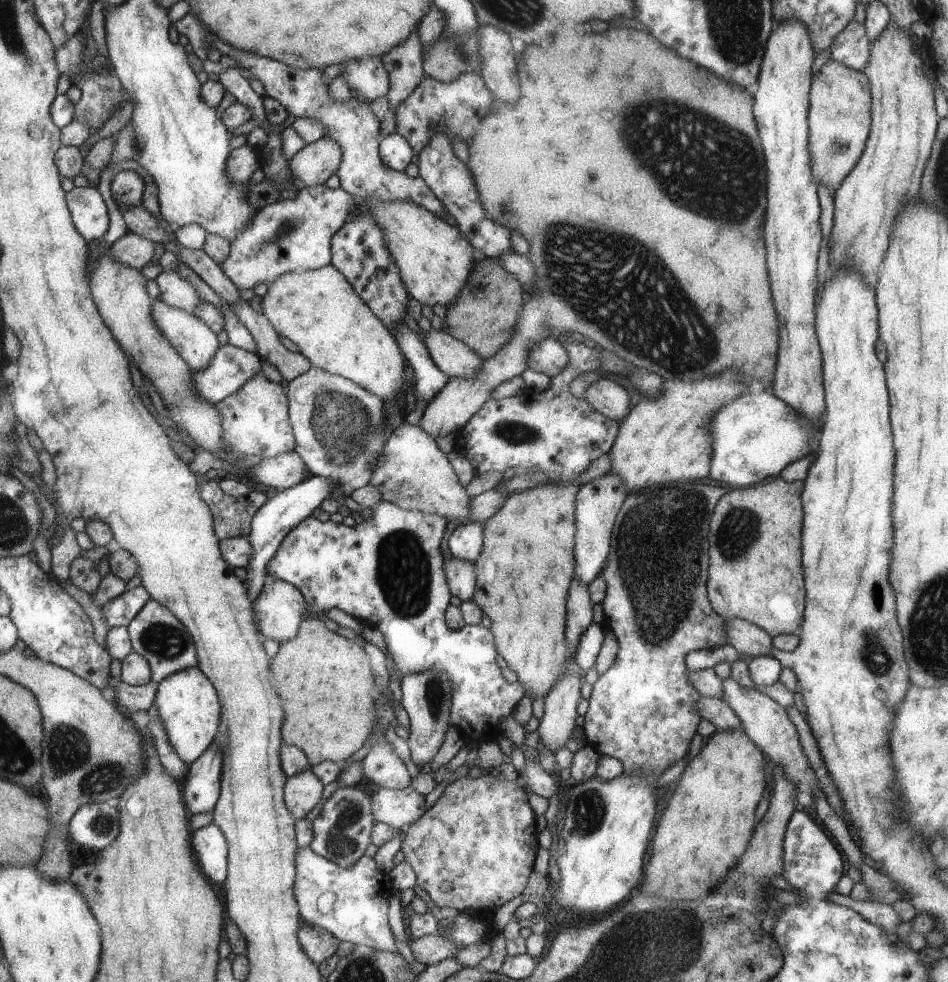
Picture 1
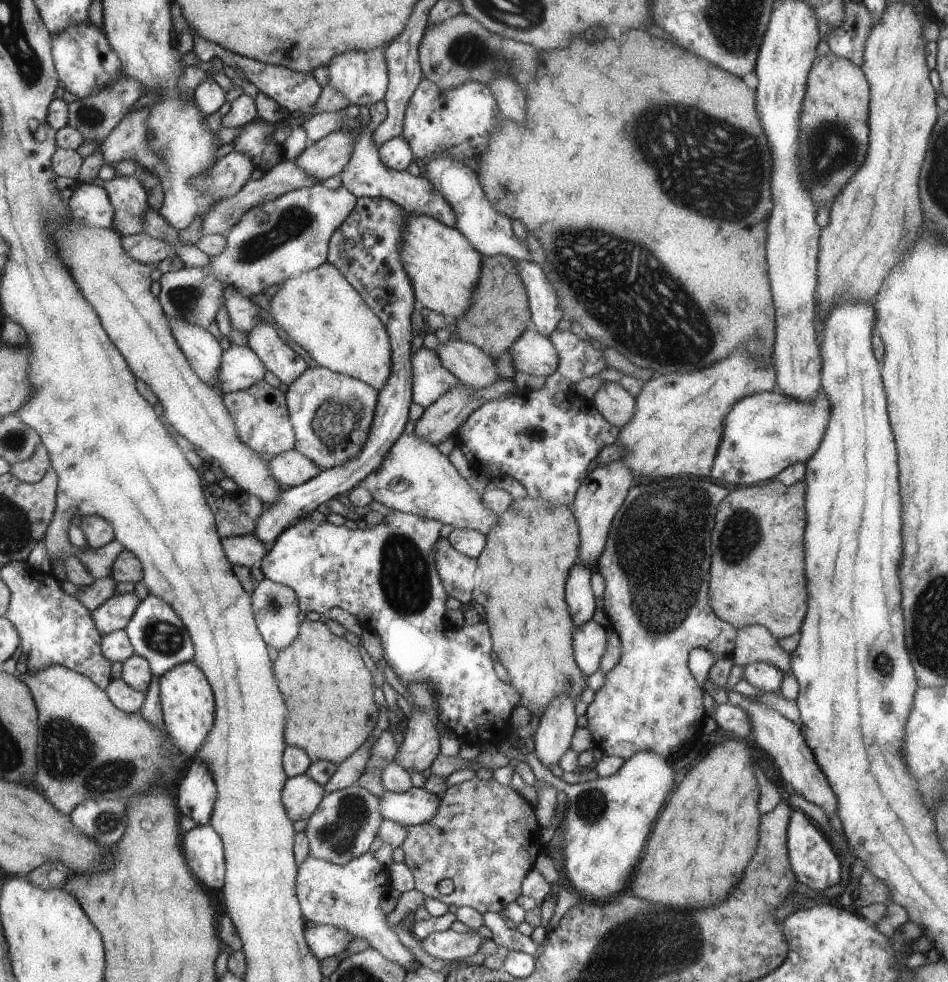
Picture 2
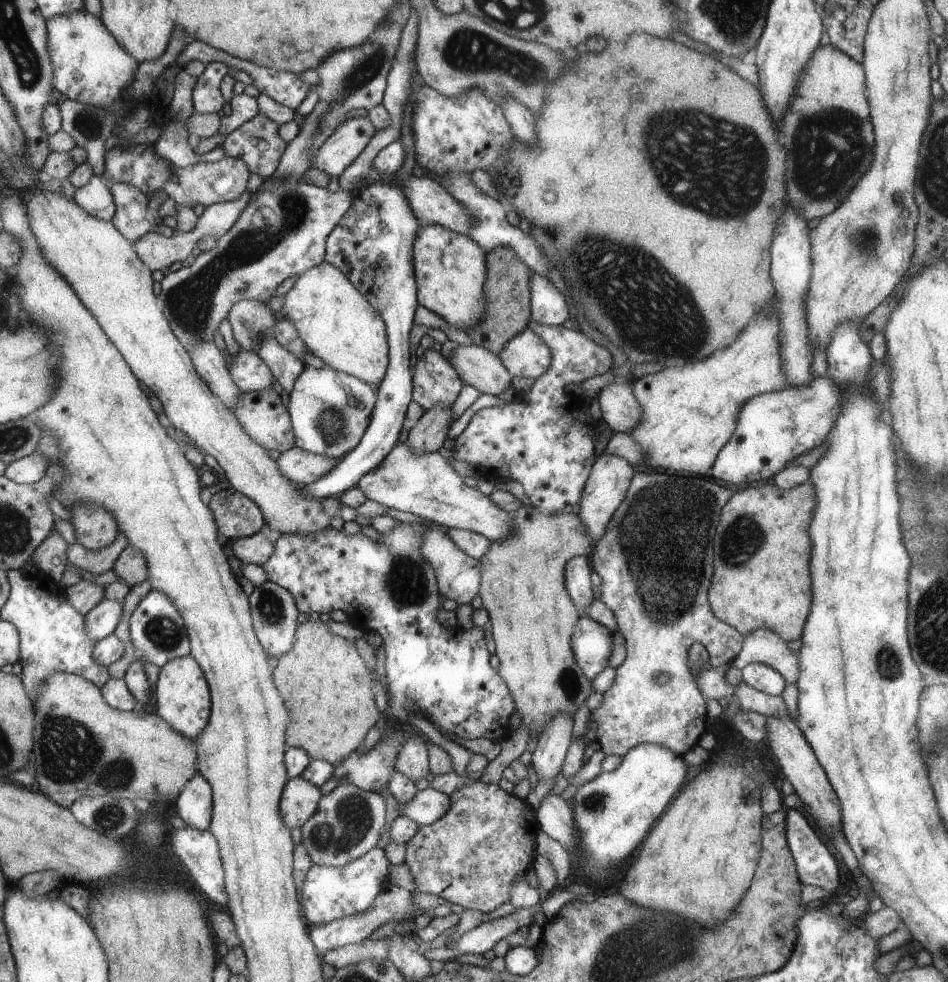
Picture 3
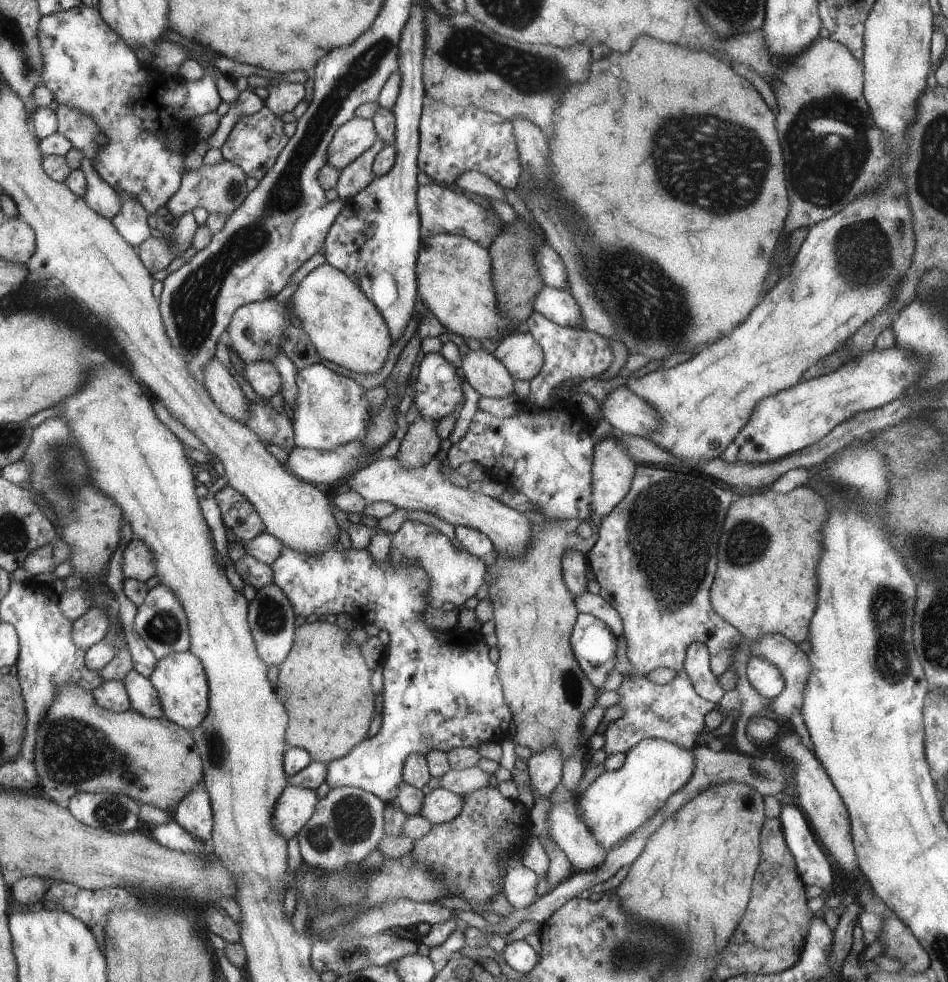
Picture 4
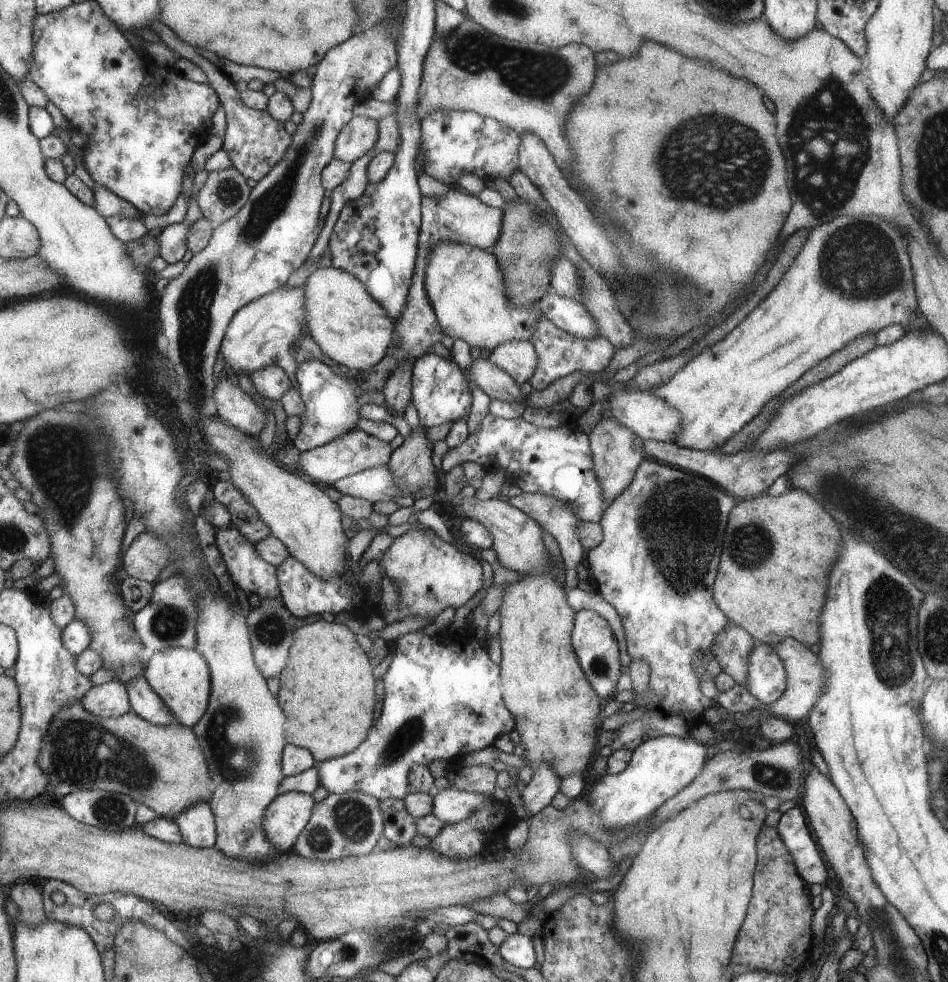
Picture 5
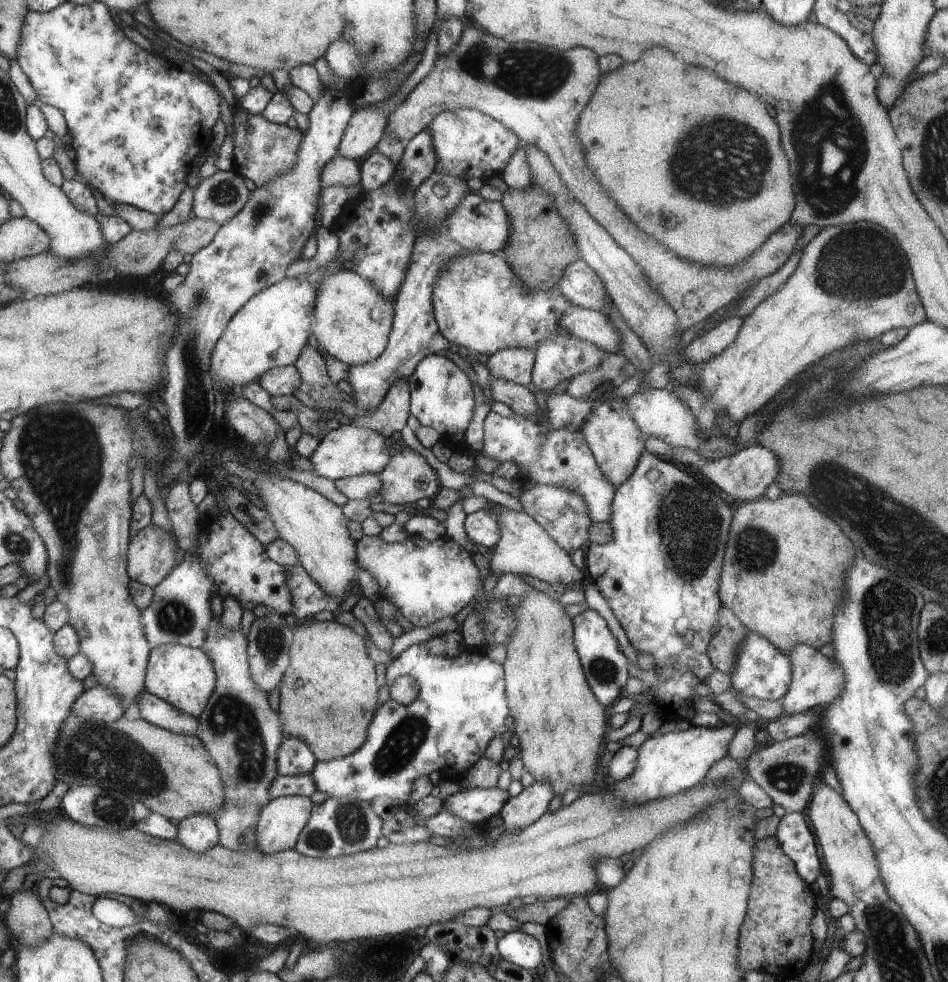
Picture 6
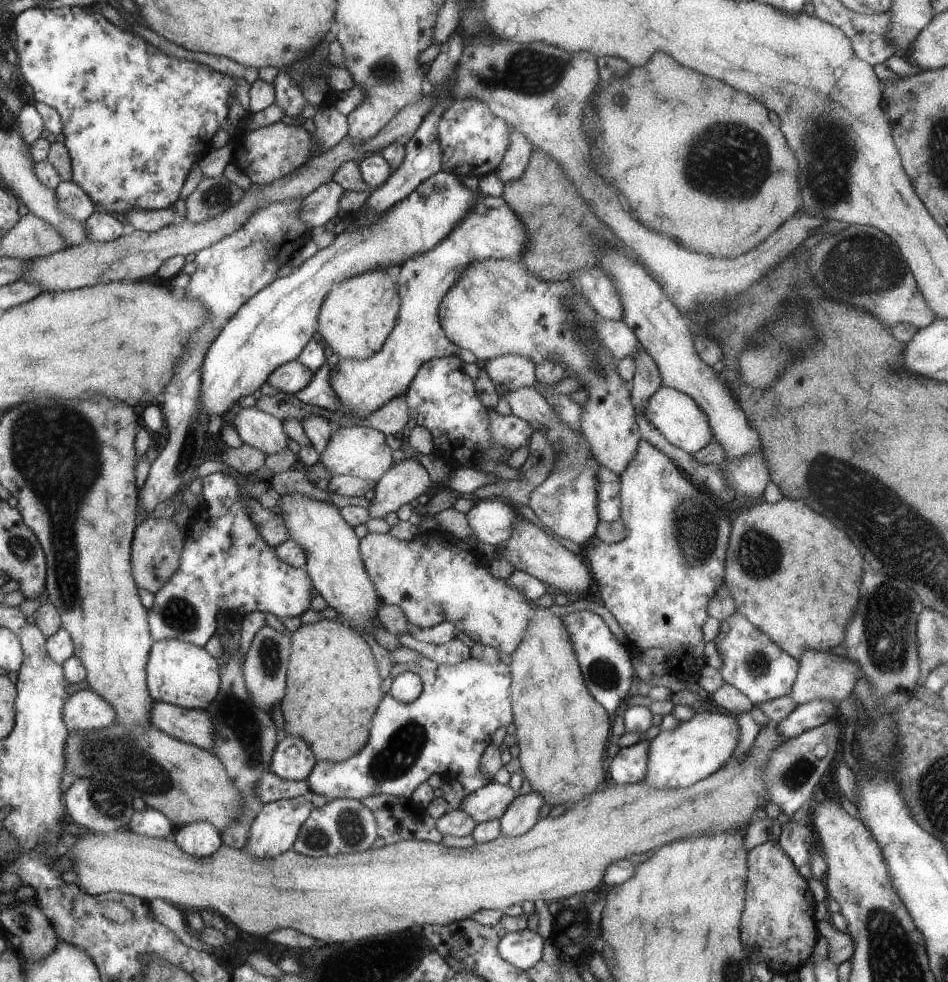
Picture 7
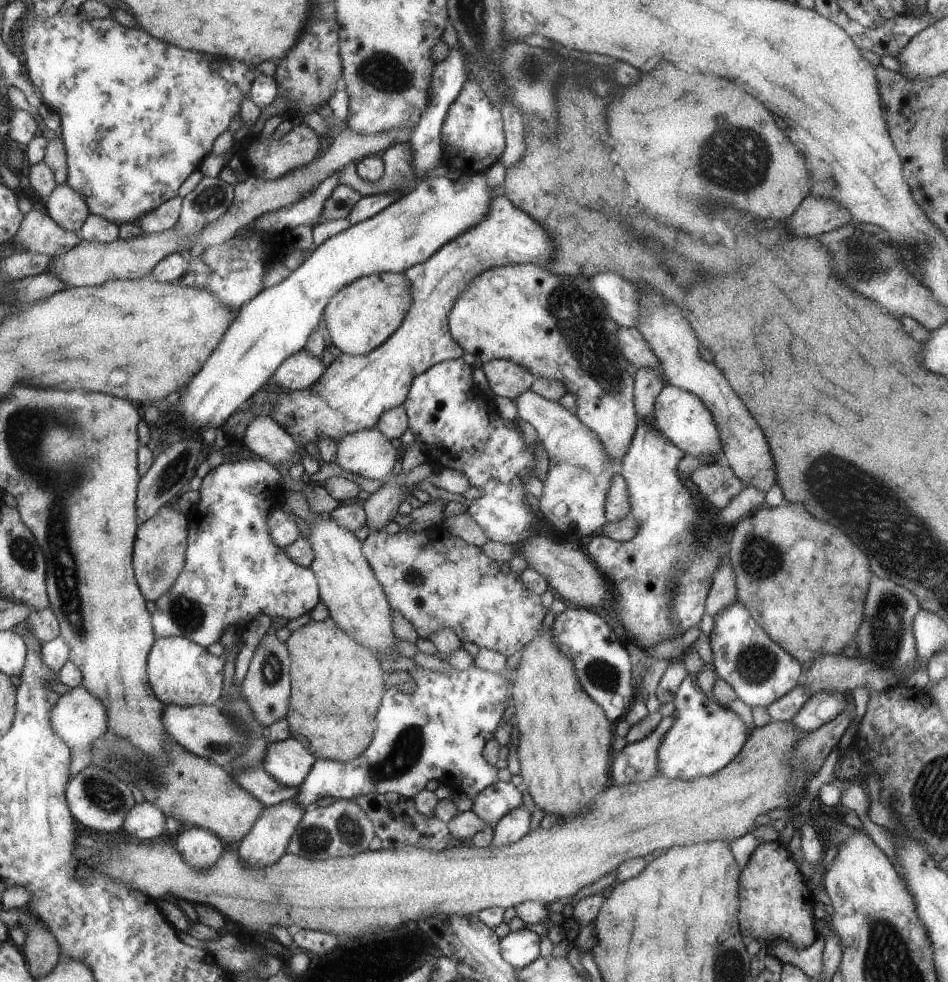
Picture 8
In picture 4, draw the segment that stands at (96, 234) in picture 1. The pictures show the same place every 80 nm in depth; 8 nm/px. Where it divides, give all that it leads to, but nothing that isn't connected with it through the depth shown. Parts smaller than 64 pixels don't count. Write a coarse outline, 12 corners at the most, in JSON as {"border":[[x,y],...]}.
{"border":[[88,157],[79,169],[87,180],[83,199],[104,218],[121,209],[121,196],[100,178]]}

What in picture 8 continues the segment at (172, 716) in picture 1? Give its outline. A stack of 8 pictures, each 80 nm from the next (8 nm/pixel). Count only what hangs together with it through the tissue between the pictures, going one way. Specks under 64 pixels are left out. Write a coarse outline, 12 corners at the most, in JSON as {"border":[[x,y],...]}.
{"border":[[156,637],[147,657],[165,705],[218,704],[226,655]]}

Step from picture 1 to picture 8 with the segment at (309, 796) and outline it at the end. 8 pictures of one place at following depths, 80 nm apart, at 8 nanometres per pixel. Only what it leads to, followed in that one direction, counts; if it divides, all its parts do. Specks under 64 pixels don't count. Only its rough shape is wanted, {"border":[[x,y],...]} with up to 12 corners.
{"border":[[265,806],[236,846],[248,867],[269,867],[287,852],[306,809]]}

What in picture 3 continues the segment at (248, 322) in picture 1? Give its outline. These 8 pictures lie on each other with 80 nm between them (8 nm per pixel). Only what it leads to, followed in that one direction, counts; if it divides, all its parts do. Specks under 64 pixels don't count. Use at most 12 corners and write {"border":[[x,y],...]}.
{"border":[[270,335],[256,354],[290,394],[306,365]]}

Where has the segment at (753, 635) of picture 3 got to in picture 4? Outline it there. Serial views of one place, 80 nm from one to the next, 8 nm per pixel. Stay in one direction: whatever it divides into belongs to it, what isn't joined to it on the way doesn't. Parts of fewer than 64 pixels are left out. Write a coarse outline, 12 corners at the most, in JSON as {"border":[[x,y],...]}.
{"border":[[781,634],[762,635],[751,657],[775,663],[786,688],[765,708],[790,721],[801,713],[813,669],[808,655]]}

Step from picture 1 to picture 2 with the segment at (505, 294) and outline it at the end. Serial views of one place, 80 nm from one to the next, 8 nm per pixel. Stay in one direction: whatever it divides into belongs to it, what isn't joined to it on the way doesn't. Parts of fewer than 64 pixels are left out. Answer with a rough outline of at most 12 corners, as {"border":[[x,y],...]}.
{"border":[[483,255],[457,321],[496,360],[531,327],[519,262]]}

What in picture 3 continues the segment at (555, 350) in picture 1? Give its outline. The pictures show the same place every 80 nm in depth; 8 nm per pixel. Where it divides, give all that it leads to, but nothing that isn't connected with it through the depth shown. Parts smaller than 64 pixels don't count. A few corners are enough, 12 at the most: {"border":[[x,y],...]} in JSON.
{"border":[[528,328],[498,355],[514,378],[538,378],[550,349]]}

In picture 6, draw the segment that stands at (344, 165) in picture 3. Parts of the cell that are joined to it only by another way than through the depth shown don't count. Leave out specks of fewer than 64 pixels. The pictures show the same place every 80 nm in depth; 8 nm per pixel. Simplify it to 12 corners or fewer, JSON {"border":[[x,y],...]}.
{"border":[[375,105],[352,113],[341,157],[360,162],[376,150],[388,115]]}

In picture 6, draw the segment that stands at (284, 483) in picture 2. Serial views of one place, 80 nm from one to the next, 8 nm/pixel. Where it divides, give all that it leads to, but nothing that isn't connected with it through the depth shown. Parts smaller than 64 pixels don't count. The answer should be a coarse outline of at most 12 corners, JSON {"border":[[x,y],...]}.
{"border":[[328,431],[309,458],[330,480],[378,475],[390,464],[382,432]]}

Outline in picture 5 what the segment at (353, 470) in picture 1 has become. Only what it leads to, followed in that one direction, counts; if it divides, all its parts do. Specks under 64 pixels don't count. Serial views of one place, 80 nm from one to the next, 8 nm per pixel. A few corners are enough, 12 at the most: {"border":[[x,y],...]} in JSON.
{"border":[[318,359],[298,365],[301,453],[358,429],[352,386]]}

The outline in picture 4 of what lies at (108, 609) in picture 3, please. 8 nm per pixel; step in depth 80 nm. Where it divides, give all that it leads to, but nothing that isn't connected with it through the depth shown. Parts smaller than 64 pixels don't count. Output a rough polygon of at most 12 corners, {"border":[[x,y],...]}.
{"border":[[92,606],[74,621],[74,642],[87,651],[103,640],[105,611]]}

